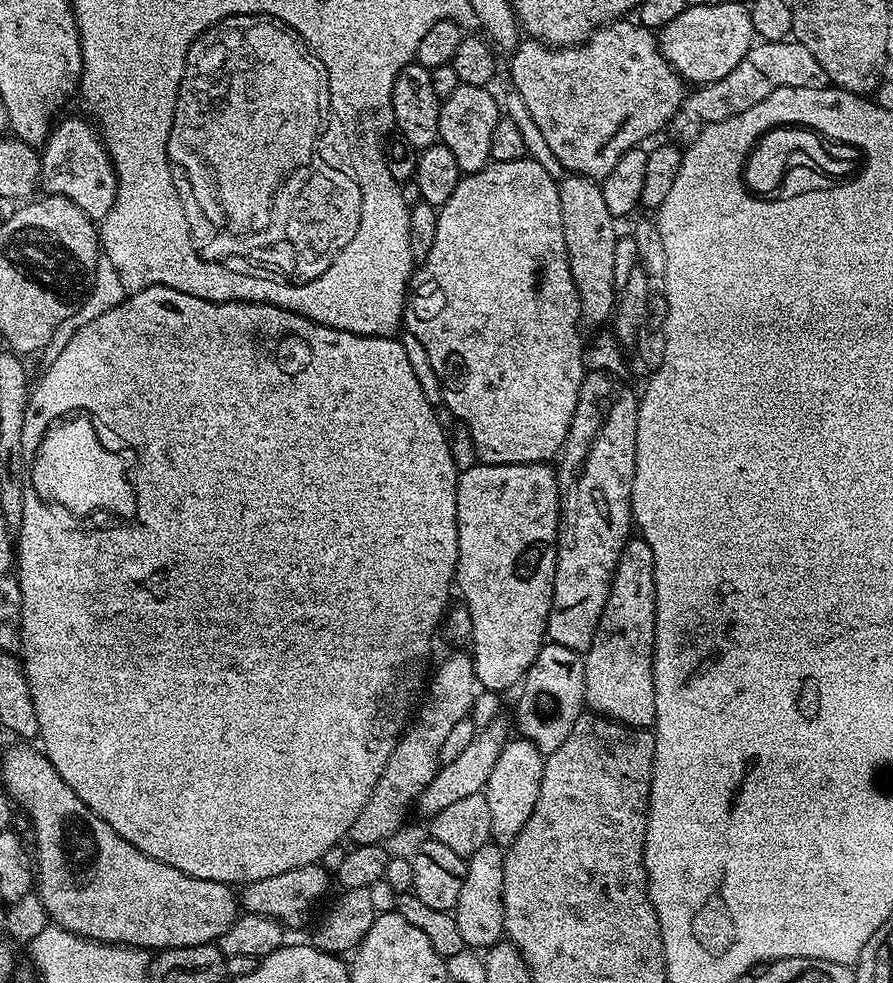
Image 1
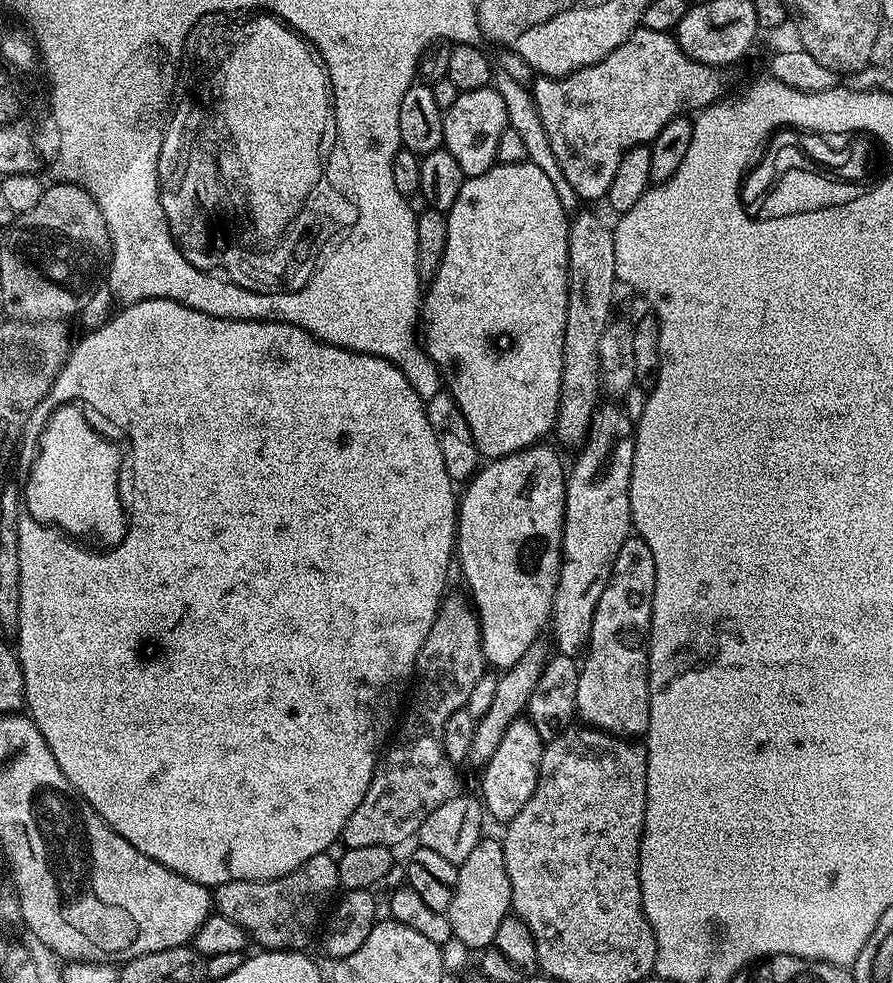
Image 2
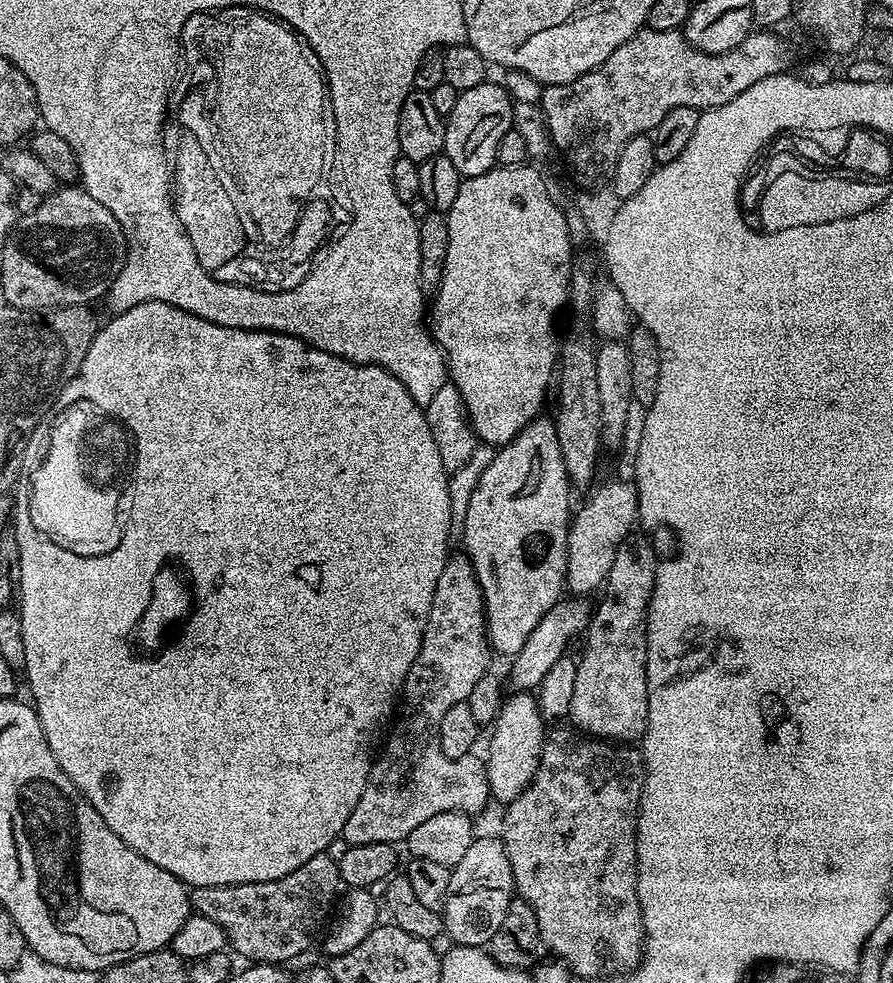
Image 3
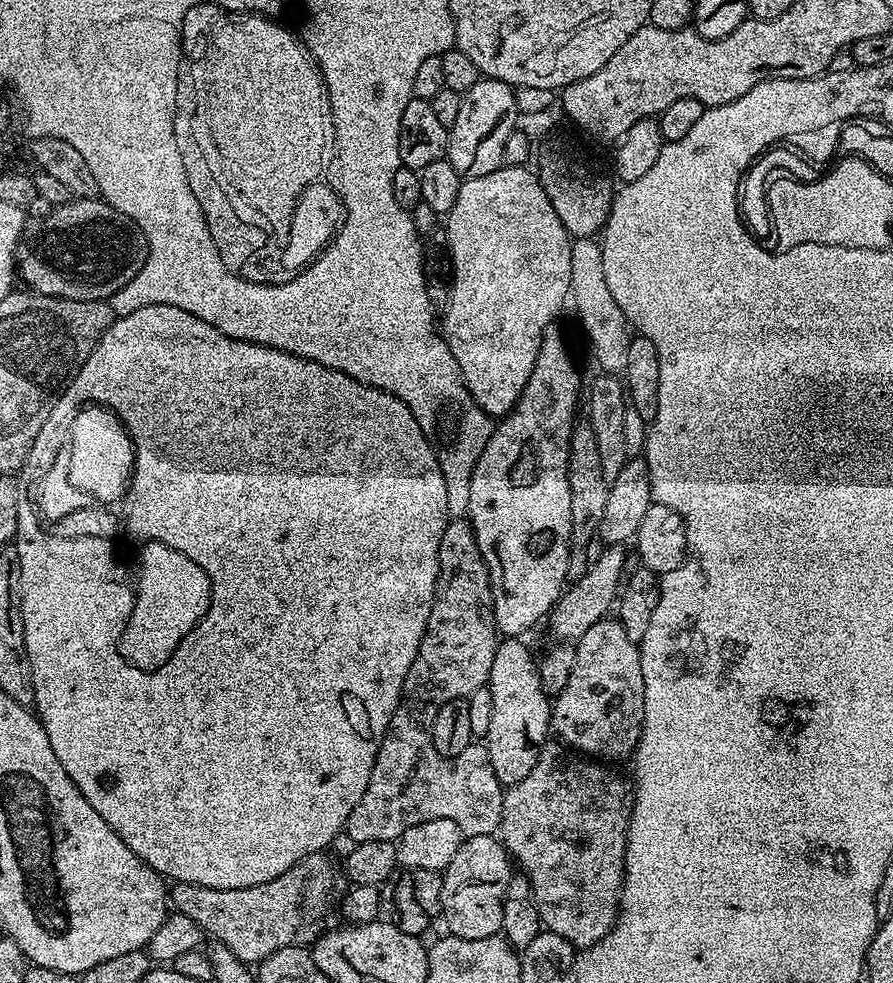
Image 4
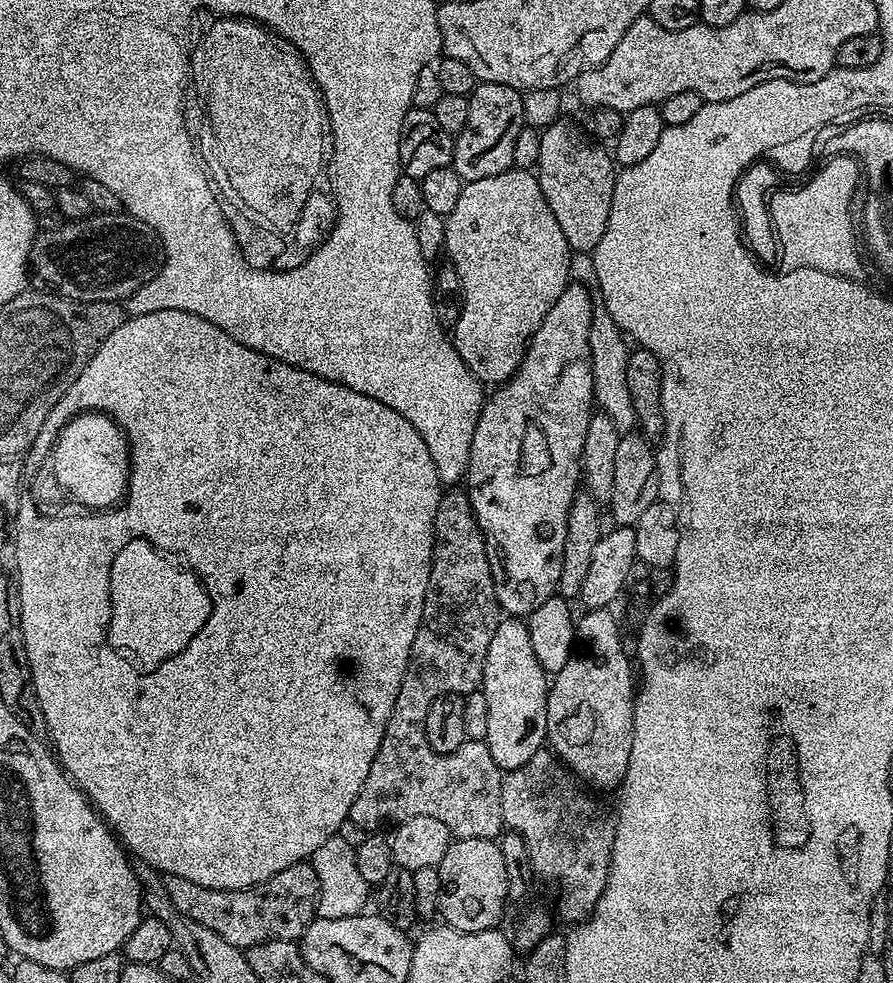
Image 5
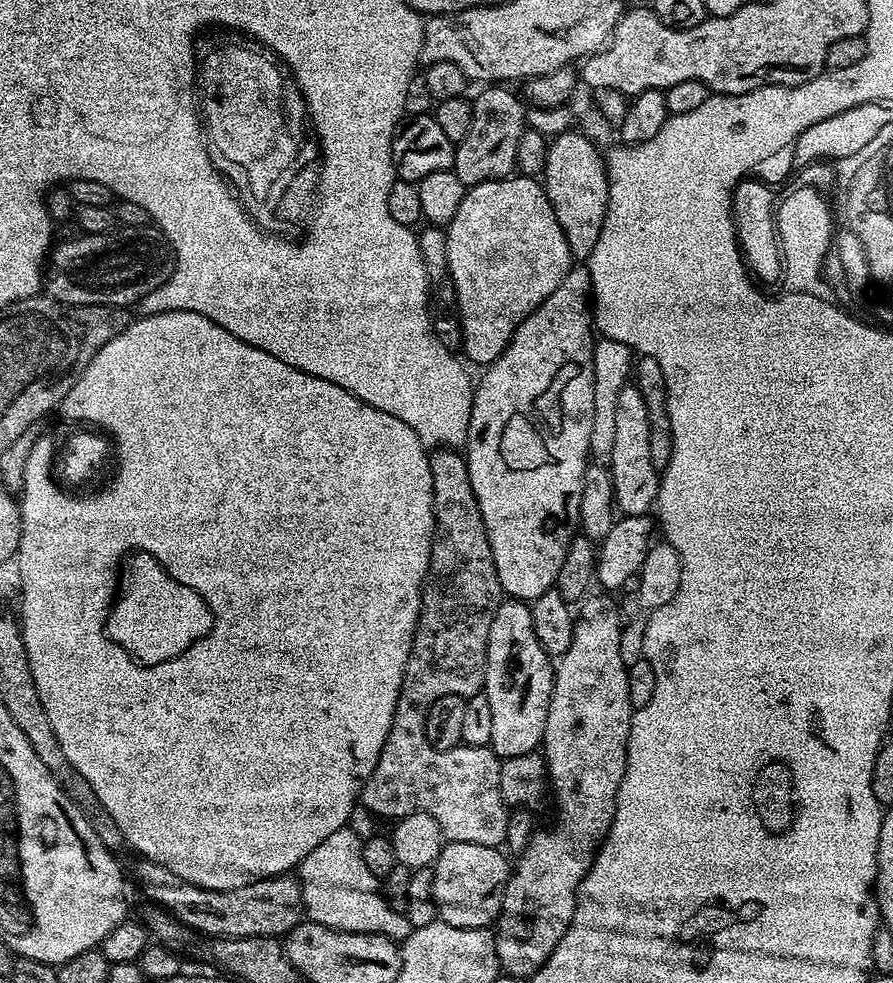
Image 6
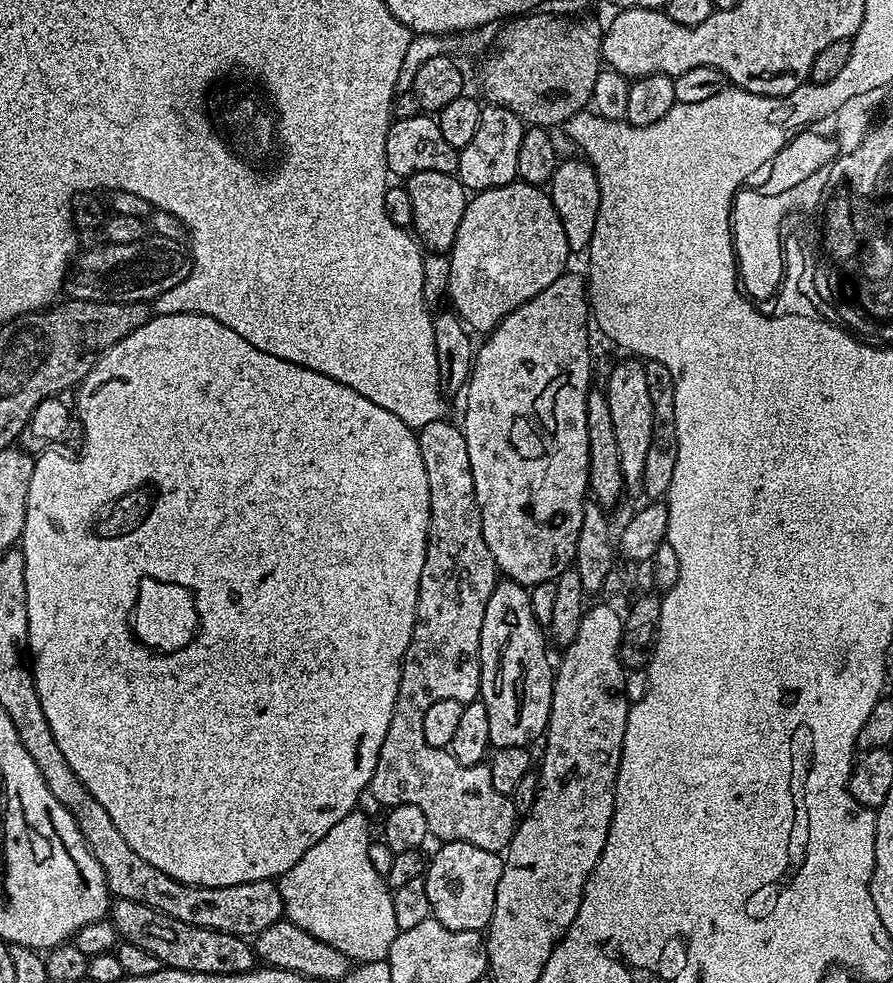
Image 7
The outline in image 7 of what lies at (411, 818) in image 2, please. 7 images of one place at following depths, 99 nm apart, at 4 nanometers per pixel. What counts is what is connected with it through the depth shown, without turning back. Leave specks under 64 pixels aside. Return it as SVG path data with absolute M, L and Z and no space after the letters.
M441 418L434 422L426 422L426 426L418 429L416 436L416 447L422 454L422 466L426 466L426 482L430 486L430 526L428 527L428 545L426 546L426 562L422 566L422 578L420 579L420 589L418 590L418 606L416 607L416 621L414 622L414 634L410 646L404 655L404 663L400 666L400 681L398 682L398 698L394 702L394 714L390 714L390 730L386 730L386 738L382 738L382 750L378 754L378 762L374 766L374 774L370 789L374 792L378 802L385 809L397 808L403 804L418 806L422 814L426 814L426 826L433 837L437 836L437 841L447 842L457 840L458 842L470 842L470 846L482 846L482 850L503 853L507 849L508 843L516 833L518 823L518 813L511 799L505 793L499 792L490 779L490 770L487 763L481 762L474 766L462 766L458 758L452 755L448 748L435 748L426 742L422 735L422 718L426 718L426 710L434 706L434 702L439 700L455 700L457 698L476 698L480 694L480 639L482 638L482 618L486 618L486 602L490 602L490 594L494 586L498 583L498 569L494 558L490 554L490 546L486 546L486 538L482 534L482 518L480 517L480 507L476 501L476 491L474 490L474 478L470 470L470 454L466 450L466 438L459 427L456 428L448 421L448 418Z

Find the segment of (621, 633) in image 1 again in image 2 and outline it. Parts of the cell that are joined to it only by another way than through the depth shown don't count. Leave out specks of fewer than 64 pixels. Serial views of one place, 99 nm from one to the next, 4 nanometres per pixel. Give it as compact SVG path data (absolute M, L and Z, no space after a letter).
M632 534L626 542L622 542L622 550L618 550L618 558L612 567L610 578L606 582L606 590L602 590L602 598L598 598L598 606L594 610L592 619L592 637L588 640L586 655L580 664L580 677L578 678L578 698L576 711L579 719L585 725L598 728L601 732L615 734L621 738L636 738L639 734L647 733L650 726L650 682L648 681L648 632L652 629L652 603L654 602L654 586L656 585L656 571L654 570L654 554L650 554L650 546L639 536Z

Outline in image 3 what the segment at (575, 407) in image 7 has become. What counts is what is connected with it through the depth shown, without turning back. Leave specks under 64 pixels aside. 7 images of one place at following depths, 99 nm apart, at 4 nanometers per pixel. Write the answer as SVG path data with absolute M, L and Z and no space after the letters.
M544 419L533 420L509 444L503 445L497 451L495 458L490 462L490 466L486 466L486 474L482 474L482 478L478 478L478 486L474 486L474 494L470 494L470 506L466 506L466 522L464 523L464 539L462 541L463 551L472 559L476 577L482 586L484 617L488 619L488 642L492 646L493 653L499 654L501 652L505 658L511 658L516 655L518 650L522 650L522 646L525 644L526 638L530 638L534 626L538 626L538 622L542 622L544 615L562 599L562 593L565 591L568 579L568 525L570 523L568 471L562 462L562 450L558 446L555 419Z

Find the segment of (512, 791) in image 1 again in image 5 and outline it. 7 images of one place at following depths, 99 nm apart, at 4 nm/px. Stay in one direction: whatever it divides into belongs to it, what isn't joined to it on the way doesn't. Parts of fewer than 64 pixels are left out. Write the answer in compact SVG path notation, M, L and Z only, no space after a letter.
M504 618L496 625L494 630L494 638L490 638L490 650L486 650L486 666L484 667L484 683L482 691L486 694L486 711L487 725L486 738L483 743L488 745L490 750L490 758L494 758L494 762L505 773L513 772L518 766L526 766L526 762L530 762L530 758L534 758L534 754L538 754L538 750L545 747L548 739L548 727L546 726L546 706L548 705L548 689L550 687L549 673L542 670L542 666L538 662L537 656L534 654L534 645L530 642L530 630L527 623L520 618Z

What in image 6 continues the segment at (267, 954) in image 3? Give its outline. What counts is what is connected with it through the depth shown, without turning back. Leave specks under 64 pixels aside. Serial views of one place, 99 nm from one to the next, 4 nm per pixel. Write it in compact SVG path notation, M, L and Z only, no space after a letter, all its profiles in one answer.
M137 859L136 876L140 879L140 888L149 896L153 905L159 906L166 912L171 912L185 929L193 933L205 932L205 937L219 938L229 936L237 940L247 936L275 936L283 938L294 925L305 919L303 892L300 881L295 875L271 876L258 882L250 882L246 886L238 886L234 890L206 890L178 878L174 870L166 870L166 866L158 866L153 860Z

